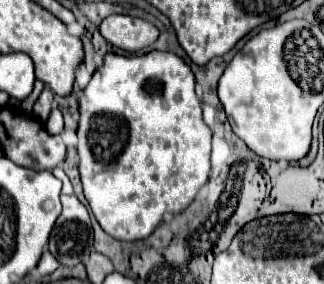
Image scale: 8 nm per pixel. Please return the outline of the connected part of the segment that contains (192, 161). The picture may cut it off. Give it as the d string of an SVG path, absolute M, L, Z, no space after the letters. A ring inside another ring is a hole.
M151 50L143 56L121 56L121 54L107 54L105 56L105 64L101 68L97 68L97 72L93 74L91 82L85 88L85 96L79 100L79 112L81 112L81 120L79 120L79 170L81 170L81 182L83 182L83 192L85 198L91 206L91 212L95 214L99 226L113 236L115 240L123 240L123 242L133 242L133 240L141 240L147 238L159 224L163 214L179 214L181 210L185 210L189 206L189 202L193 202L195 194L199 192L199 188L207 182L209 178L209 154L211 154L211 128L203 122L201 118L201 104L195 92L196 87L195 76L191 72L191 68L185 64L183 58L179 58L177 54L171 52L159 52L159 50ZM149 82L155 82L153 90L147 90Z

